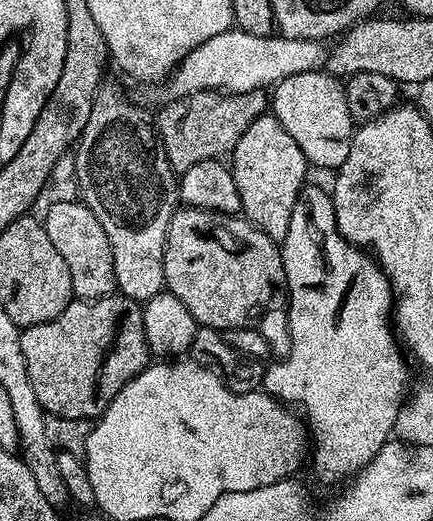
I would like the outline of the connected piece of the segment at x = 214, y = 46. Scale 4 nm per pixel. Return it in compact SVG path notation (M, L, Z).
M238 29L217 33L217 37L209 37L209 41L197 45L197 49L188 53L171 72L170 94L178 97L198 91L214 91L236 95L267 89L285 77L322 68L325 63L323 47L324 44L318 39L284 39L278 33L265 37L257 37Z

